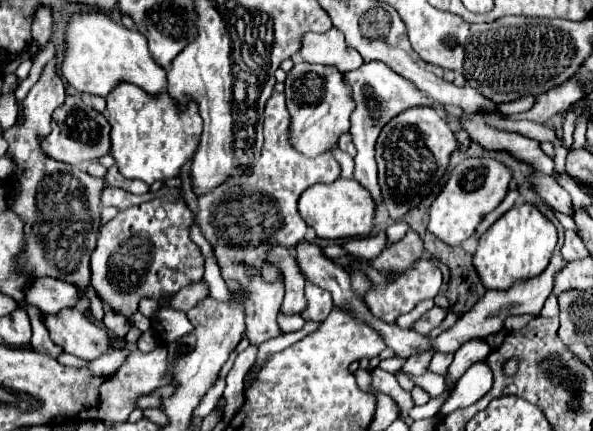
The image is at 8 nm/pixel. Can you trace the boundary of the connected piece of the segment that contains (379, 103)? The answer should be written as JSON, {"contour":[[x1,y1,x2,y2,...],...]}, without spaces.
{"contour":[[363,62,357,70,345,72,345,82,351,88,351,98,357,104,353,114,351,114,351,136,353,144,357,148,355,156,355,180,367,188,375,200,377,206,381,206,381,188,377,184,377,164,375,164,375,140,381,132,381,128,399,112,411,108,411,106,421,106,421,104,431,104,429,98,425,98,411,82,395,74,391,68,387,68,381,62]]}

